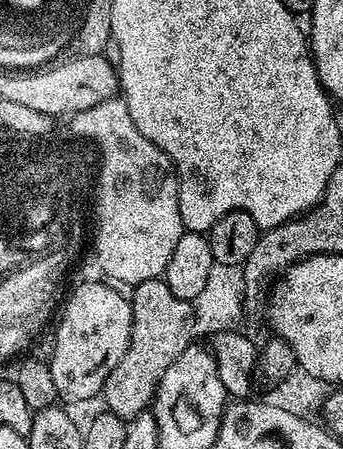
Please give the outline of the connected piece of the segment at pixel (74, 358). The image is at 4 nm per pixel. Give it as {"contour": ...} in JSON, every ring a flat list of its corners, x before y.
{"contour":[[101,281,76,283,73,288,75,289,71,293,68,291,62,301,61,311,57,316,59,324,56,323,53,328,56,332,56,345,49,357,53,386,57,386,59,400,68,405,91,400,94,396,96,399,102,393,105,378,109,378,109,374,113,374,113,366,117,366,117,362,125,358,125,350,131,341,131,302,128,297,117,294,110,283]]}

